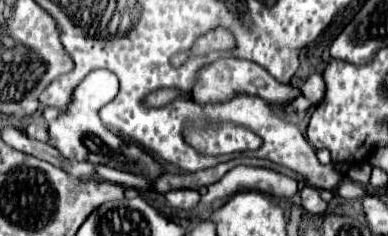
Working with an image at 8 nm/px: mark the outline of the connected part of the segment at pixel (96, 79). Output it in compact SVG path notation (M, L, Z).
M98 69L88 73L82 83L74 89L74 97L70 105L64 109L64 113L50 125L50 145L56 147L64 157L76 159L76 161L90 161L90 163L104 163L122 171L130 171L136 175L148 175L156 179L162 173L162 167L158 161L154 161L146 151L142 151L138 145L120 145L120 137L112 131L106 131L104 123L98 117L100 107L111 102L119 91L118 77L106 69Z

